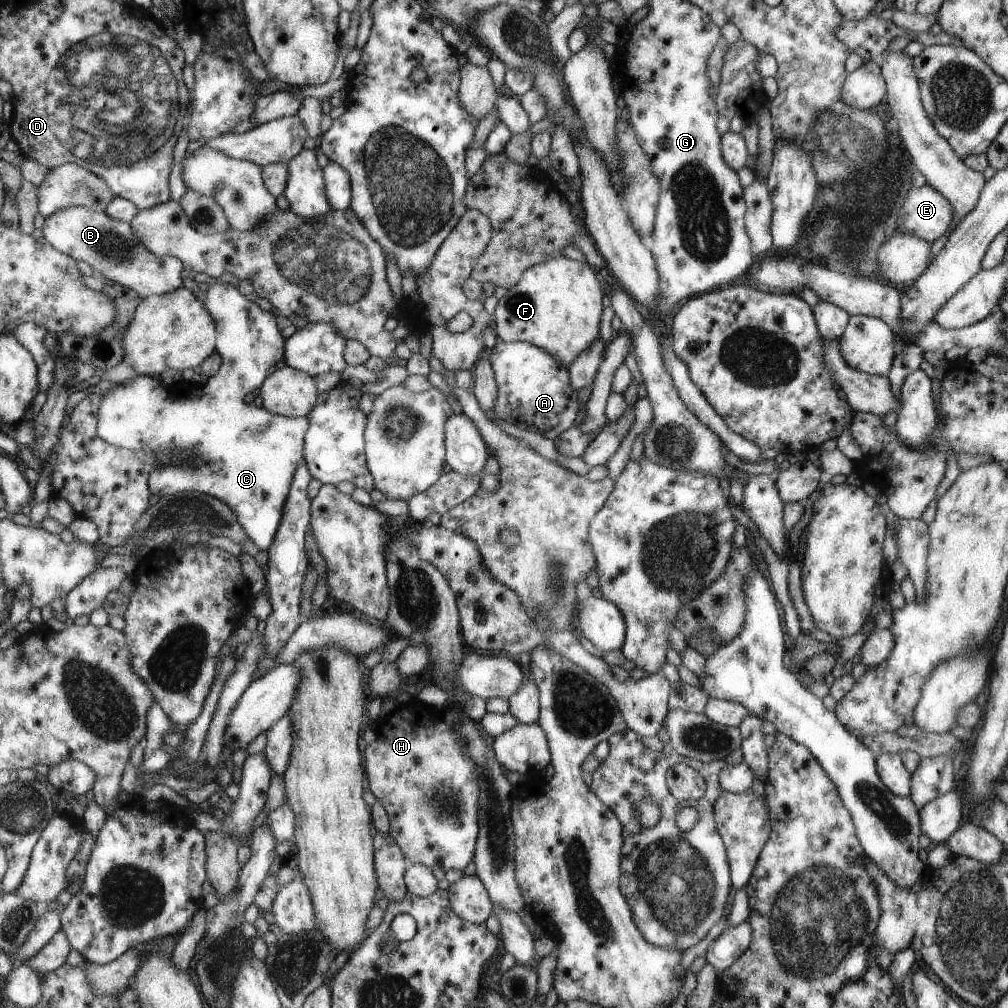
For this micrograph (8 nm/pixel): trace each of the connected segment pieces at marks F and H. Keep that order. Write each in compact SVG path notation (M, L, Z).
M559 256L555 258L550 258L545 262L539 263L537 265L530 266L529 269L525 270L522 274L522 278L515 285L508 288L501 298L498 299L494 314L491 317L491 327L493 328L493 334L496 335L497 340L515 342L515 341L525 341L526 343L532 344L536 347L541 347L544 351L547 351L555 360L561 362L566 367L571 365L575 358L582 354L585 350L589 349L591 345L594 344L593 340L599 338L599 320L601 320L601 302L607 302L606 300L601 300L603 294L601 294L601 288L597 284L597 278L595 278L595 273L586 262L580 262L568 259L567 257Z
M412 699L406 704L398 704L397 708L387 716L381 717L377 728L375 728L376 738L371 744L365 745L363 749L364 761L366 762L367 788L372 792L377 802L383 806L388 816L388 833L391 838L398 843L398 847L405 856L407 863L417 863L429 868L437 866L444 871L449 868L463 870L474 856L473 844L477 840L478 834L478 777L474 774L474 763L470 758L462 753L462 743L460 736L450 725L450 720L443 711L434 711L423 705L417 699Z

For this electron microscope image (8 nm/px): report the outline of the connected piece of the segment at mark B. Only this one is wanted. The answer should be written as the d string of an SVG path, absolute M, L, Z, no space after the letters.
M88 206L67 207L45 218L43 237L57 250L88 263L96 274L112 275L135 289L142 298L173 292L183 286L185 266L183 259L174 256L157 256L138 238L136 230L127 221L97 212Z

